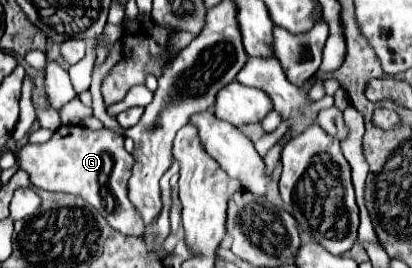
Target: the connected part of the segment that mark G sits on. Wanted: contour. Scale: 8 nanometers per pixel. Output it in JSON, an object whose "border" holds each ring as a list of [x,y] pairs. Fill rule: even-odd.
{"border":[[[59,126],[53,138],[45,144],[25,144],[19,152],[19,166],[41,190],[71,192],[95,206],[111,228],[141,236],[143,222],[127,198],[127,180],[131,176],[133,156],[123,148],[123,136],[109,130],[89,130],[83,126]]]}

